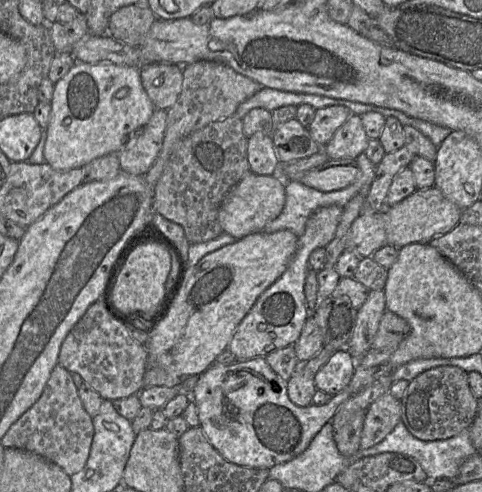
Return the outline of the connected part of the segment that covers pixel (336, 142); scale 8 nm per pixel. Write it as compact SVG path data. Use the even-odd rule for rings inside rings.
M351 114L322 150L330 160L356 159L368 142L360 115Z

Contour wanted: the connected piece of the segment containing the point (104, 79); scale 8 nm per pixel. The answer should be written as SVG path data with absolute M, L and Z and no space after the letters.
M76 62L54 83L50 104L44 159L59 171L82 168L96 158L118 153L129 137L147 124L155 109L142 86L139 68L112 63Z

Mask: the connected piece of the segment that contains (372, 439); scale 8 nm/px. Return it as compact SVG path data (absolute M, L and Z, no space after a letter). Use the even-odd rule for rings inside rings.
M390 393L378 398L366 411L360 449L366 450L385 439L401 421L401 400Z

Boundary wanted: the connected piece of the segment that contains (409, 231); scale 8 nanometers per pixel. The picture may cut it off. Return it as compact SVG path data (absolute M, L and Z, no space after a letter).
M435 186L418 190L392 207L384 209L387 244L401 248L412 243L429 243L454 229L462 210Z

